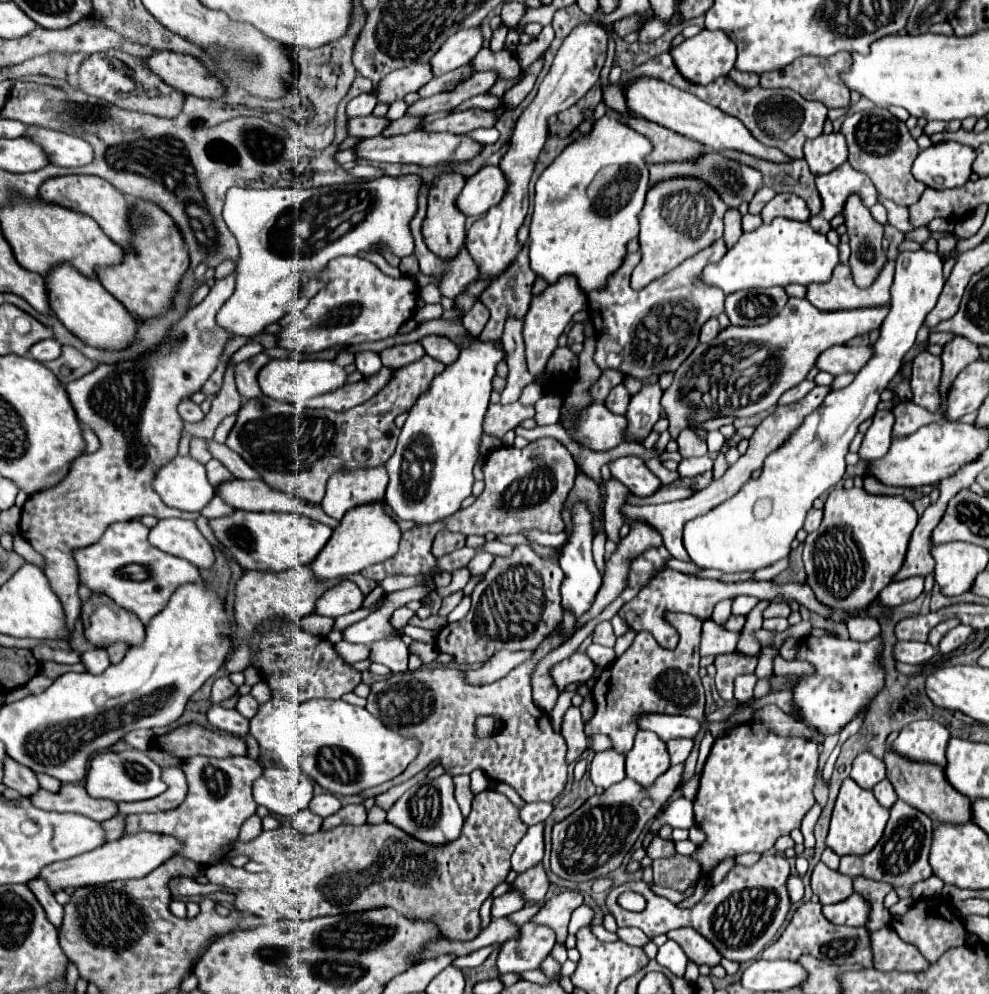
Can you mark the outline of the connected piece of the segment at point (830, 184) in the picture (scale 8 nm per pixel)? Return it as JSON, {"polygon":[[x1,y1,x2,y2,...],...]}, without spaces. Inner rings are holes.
{"polygon":[[849,161,845,165,839,165,833,173,827,175,817,175,817,189,821,193,823,199,823,211,819,215,813,215,809,219,809,225,813,229,817,229,817,233,829,233,829,219,833,219,835,215,841,213,845,199,851,193,859,193,863,203,873,207,877,203,877,189,871,185,869,177,865,177,865,173,853,169,849,165]]}

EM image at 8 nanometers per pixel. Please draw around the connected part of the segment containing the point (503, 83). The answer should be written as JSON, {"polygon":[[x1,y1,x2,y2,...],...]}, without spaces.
{"polygon":[[521,72,521,75,515,81,509,81,509,80,501,80,495,83,495,85,488,91,488,93,496,95,498,97,502,97,504,93,513,87,513,85,516,85,519,81,521,81,521,77,523,77,524,73]]}

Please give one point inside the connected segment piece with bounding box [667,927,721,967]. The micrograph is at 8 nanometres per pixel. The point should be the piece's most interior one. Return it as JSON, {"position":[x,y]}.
{"position":[701,951]}

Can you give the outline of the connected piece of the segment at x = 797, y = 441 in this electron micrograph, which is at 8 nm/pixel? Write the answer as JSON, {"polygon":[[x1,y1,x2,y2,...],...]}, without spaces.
{"polygon":[[919,249,903,251,897,257,889,315,881,325,881,335,873,343,873,357,867,361,865,369,855,375,851,385,831,391,789,441,765,459,757,481,747,481,735,497,685,525,683,545,699,567,721,569,723,573,757,571,789,555,791,541,803,527,813,501,841,481,845,455,859,423,875,415,881,391,899,373,903,355,913,347,917,331,925,315,935,307,943,285,943,257,939,253]]}

